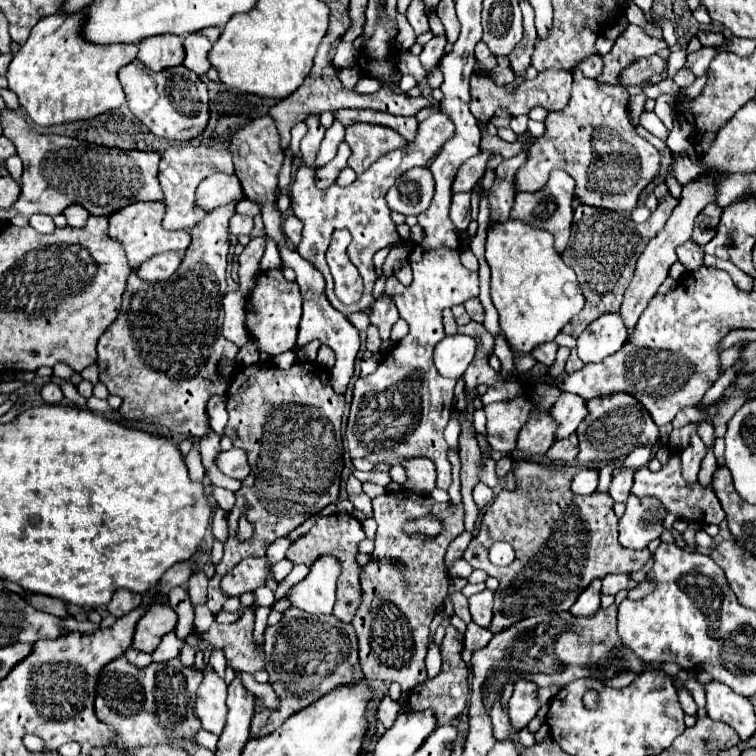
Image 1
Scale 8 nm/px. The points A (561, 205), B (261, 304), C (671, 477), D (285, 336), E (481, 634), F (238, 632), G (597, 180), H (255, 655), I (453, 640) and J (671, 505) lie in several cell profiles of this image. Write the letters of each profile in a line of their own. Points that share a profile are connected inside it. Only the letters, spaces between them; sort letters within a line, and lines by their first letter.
A
B D
C J
E
F H
G
I

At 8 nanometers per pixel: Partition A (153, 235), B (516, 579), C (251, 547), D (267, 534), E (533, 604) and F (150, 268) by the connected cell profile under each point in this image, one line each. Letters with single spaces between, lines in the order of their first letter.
A
B E
C D
F

